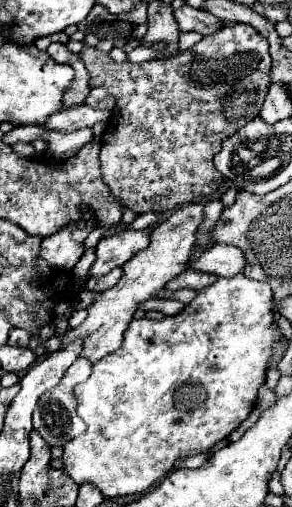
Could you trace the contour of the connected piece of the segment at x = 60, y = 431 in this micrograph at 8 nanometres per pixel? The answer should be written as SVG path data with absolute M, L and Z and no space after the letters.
M79 357L63 375L61 383L47 391L45 395L39 397L37 407L33 411L33 427L39 431L39 435L49 443L49 445L65 445L67 441L71 441L75 435L85 431L85 423L77 417L75 413L75 397L73 397L73 387L81 381L85 381L91 375L91 361L87 361L85 357Z

